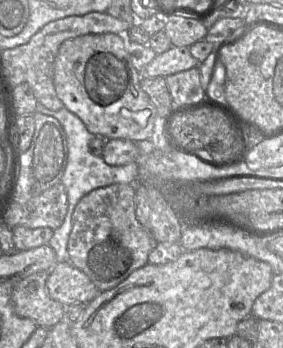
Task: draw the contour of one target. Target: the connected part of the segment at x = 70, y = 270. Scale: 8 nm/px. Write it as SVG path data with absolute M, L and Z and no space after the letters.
M69 260L57 262L48 273L46 288L49 296L65 307L88 304L100 293L89 277Z

